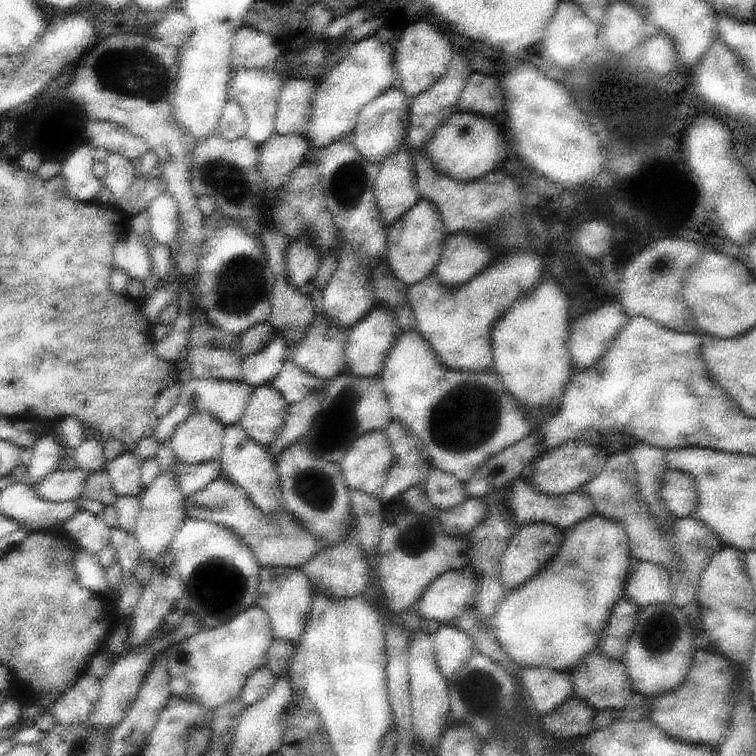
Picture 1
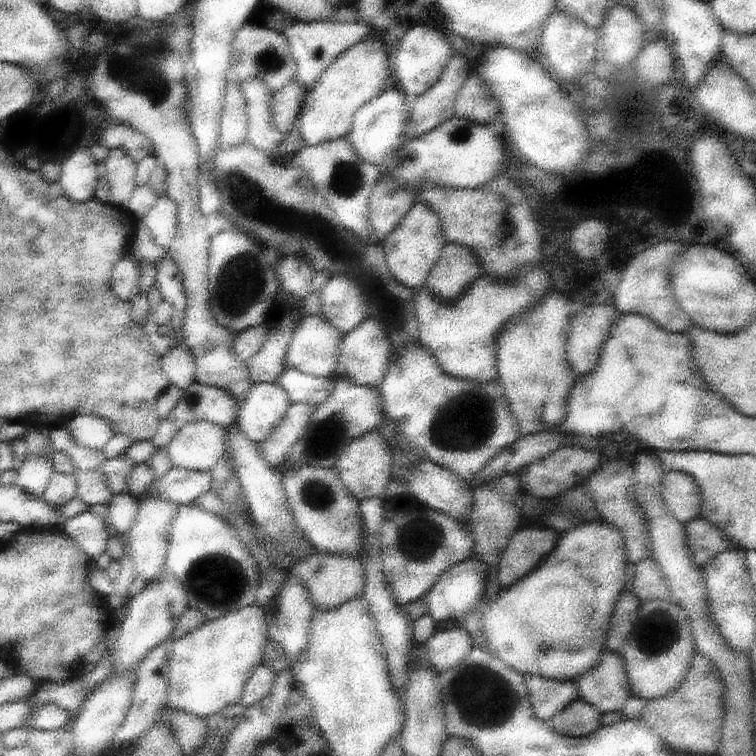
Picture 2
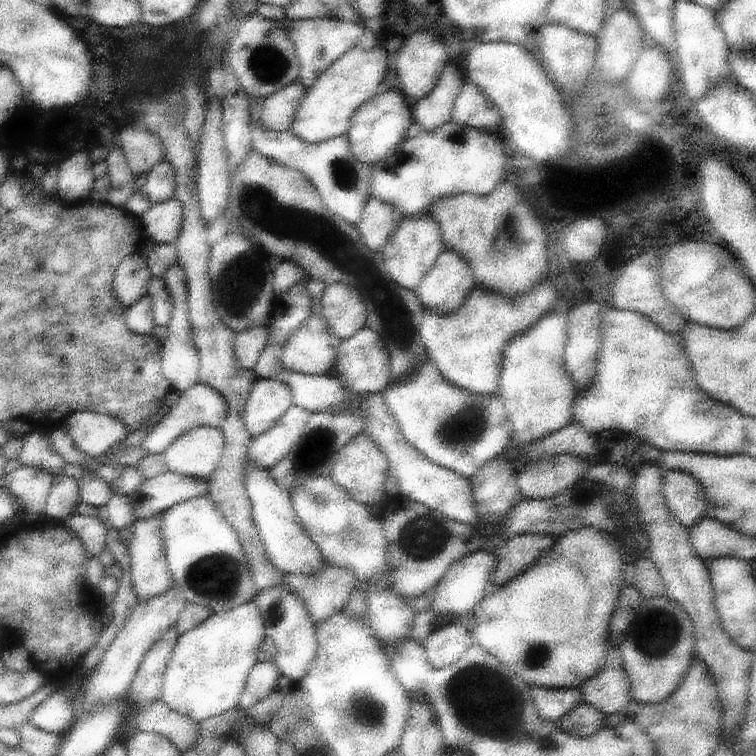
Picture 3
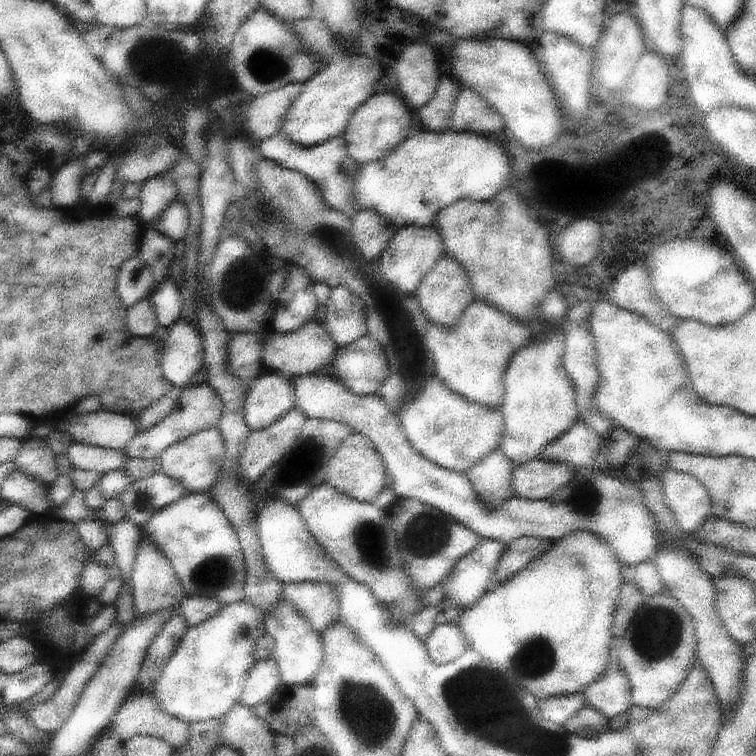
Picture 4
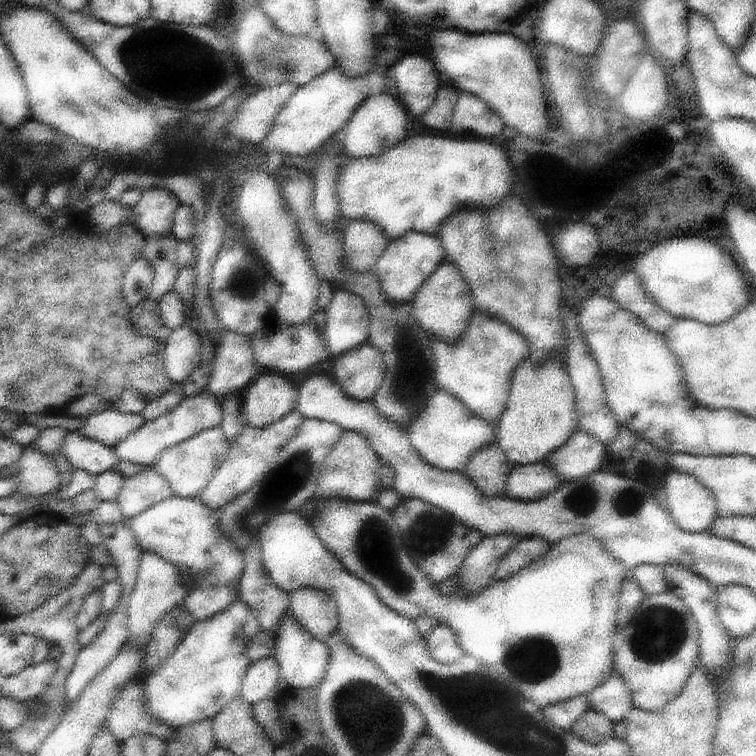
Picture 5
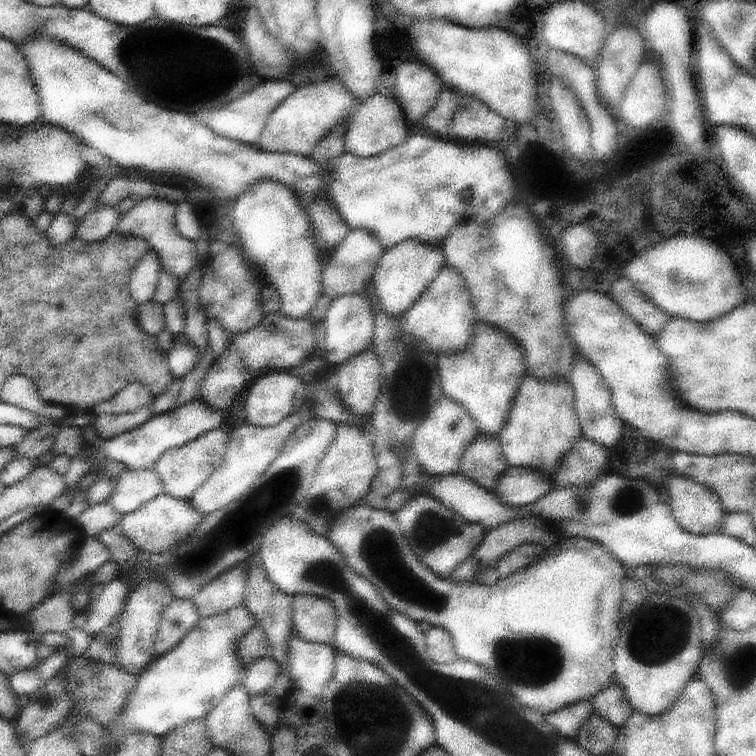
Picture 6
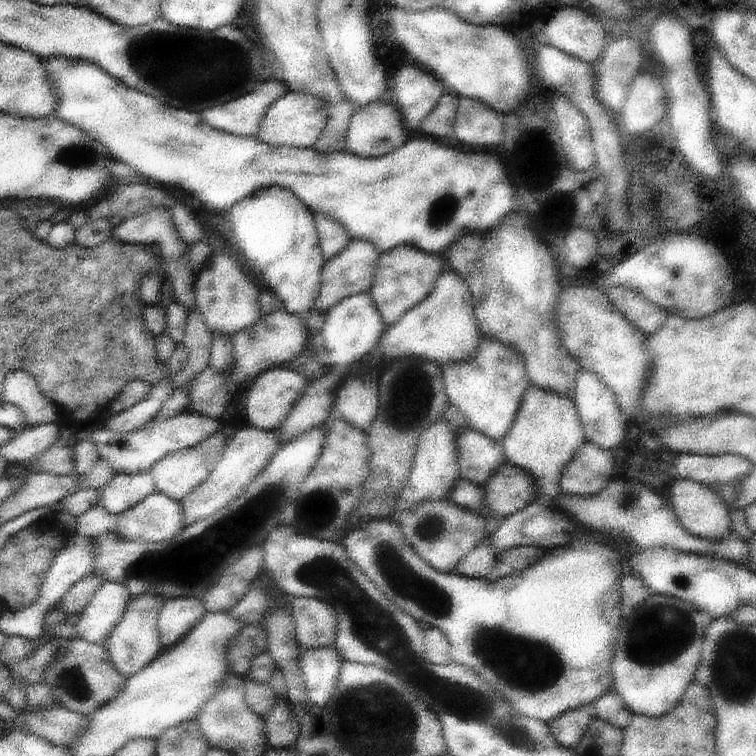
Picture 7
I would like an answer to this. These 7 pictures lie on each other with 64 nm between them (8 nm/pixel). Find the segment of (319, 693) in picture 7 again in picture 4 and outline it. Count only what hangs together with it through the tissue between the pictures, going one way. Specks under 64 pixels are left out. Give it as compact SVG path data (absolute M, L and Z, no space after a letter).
M283 602L277 606L277 610L271 610L265 616L265 628L267 634L273 636L275 640L275 662L279 666L279 678L287 686L301 686L309 684L317 670L321 670L323 658L325 658L325 648L319 632L311 628L311 622L307 620L305 614L301 614L291 602Z

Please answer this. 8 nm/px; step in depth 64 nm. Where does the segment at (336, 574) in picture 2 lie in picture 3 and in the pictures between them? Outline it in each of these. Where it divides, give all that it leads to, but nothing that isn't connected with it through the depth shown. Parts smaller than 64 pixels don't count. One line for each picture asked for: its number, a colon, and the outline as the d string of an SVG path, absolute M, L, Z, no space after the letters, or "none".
3: M327 564L321 572L317 574L309 574L309 576L303 576L303 574L285 574L283 576L283 584L289 592L295 592L309 608L309 614L311 614L311 620L315 620L315 626L329 620L331 616L337 616L339 612L345 610L345 604L349 600L349 596L361 588L365 588L365 584L349 570L345 568L339 568L335 564Z

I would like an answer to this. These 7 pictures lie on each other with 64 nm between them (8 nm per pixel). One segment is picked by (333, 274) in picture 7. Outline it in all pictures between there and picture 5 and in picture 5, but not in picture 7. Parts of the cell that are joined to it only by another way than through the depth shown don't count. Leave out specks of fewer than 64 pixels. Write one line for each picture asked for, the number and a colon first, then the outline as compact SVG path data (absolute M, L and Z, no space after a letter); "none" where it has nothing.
5: M369 218L351 220L345 238L345 252L347 252L347 266L353 272L369 272L375 268L383 258L385 250L391 244L389 234L385 228Z
6: M351 228L349 236L343 240L343 244L339 244L333 262L329 266L323 266L323 286L325 286L323 294L331 296L331 300L335 300L339 296L347 296L347 294L363 296L365 284L375 280L377 268L379 268L385 252L387 252L387 248L383 246L379 236L375 236L373 232L363 230L363 228L359 228L359 230Z

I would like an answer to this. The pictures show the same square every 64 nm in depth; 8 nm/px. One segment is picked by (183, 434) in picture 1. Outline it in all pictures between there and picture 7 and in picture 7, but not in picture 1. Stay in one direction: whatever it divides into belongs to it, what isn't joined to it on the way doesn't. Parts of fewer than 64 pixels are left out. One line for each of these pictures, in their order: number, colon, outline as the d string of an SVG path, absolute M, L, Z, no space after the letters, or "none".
2: M195 420L171 440L167 454L175 468L213 472L227 456L227 430L207 420Z
3: M197 426L167 448L165 462L169 472L211 482L211 476L223 464L225 448L227 438L223 430Z
4: M203 430L203 432L197 432L177 444L173 444L171 448L167 448L163 452L161 474L179 482L187 490L187 496L209 494L215 480L219 480L219 472L223 472L225 454L227 454L227 442L225 442L221 430Z
5: M217 426L213 430L207 430L207 432L201 432L193 438L189 438L187 442L177 444L175 448L165 450L163 456L159 458L159 462L155 464L155 468L165 476L165 480L169 480L177 498L199 498L199 494L215 478L215 472L227 460L229 448L231 448L231 442L225 436L225 430L221 426Z
6: M223 426L221 430L217 428L213 432L207 432L201 438L181 446L181 448L173 448L173 450L165 452L155 470L159 472L159 476L167 488L167 494L171 498L181 498L181 500L191 502L193 496L207 484L207 480L215 474L215 470L225 460L227 448L231 448L231 432L229 432L229 428Z
7: M219 430L217 434L213 434L211 438L203 440L199 446L189 448L189 450L181 450L181 452L173 452L169 456L165 456L159 464L155 464L155 468L151 470L151 474L155 476L157 488L161 494L167 494L169 498L175 498L179 502L183 502L187 496L191 496L205 480L211 478L211 472L219 466L219 462L223 460L223 454L227 452L227 444L229 440L225 438L225 434Z

